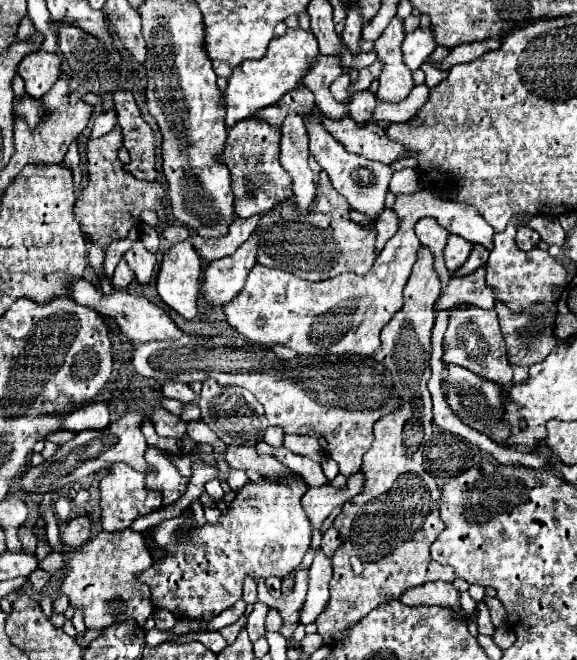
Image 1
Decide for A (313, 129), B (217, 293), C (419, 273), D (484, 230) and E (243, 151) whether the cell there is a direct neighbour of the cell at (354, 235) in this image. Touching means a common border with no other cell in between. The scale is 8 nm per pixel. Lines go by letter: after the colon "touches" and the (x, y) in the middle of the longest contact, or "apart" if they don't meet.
A: touches (330, 181)
B: touches (258, 244)
C: apart
D: touches (317, 280)
E: touches (272, 208)

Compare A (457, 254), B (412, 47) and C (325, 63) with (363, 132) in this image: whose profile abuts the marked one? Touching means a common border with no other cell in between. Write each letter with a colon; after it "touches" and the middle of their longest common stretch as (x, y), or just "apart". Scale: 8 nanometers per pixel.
A: apart
B: apart
C: touches (332, 117)

